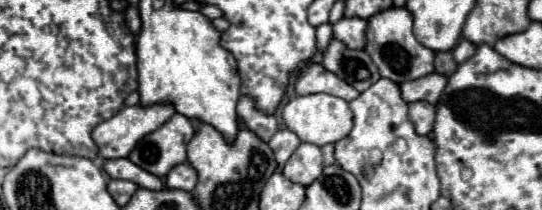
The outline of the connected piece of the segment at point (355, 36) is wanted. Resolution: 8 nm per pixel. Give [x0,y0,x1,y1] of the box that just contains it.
[333,18,365,48]

